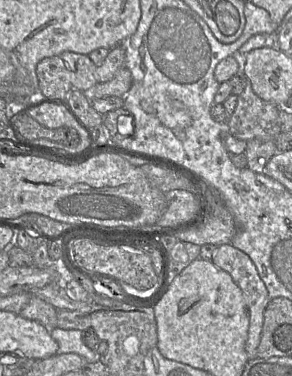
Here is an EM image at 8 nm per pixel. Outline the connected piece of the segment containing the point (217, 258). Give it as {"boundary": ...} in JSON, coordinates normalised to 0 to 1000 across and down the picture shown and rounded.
{"boundary":[[[795,649],[743,654],[723,694],[747,713],[781,723],[836,782],[853,838],[842,936],[853,957],[877,952],[877,934],[894,902],[904,827],[928,798],[914,766],[853,681]]]}

